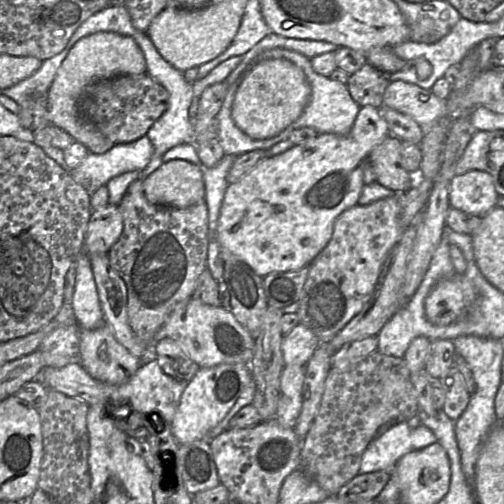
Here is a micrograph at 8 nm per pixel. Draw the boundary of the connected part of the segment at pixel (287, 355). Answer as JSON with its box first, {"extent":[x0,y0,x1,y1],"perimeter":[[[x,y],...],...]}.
{"extent":[282,324,320,366],"perimeter":[[[298,324],[283,337],[282,355],[285,365],[306,366],[320,342],[303,324]]]}

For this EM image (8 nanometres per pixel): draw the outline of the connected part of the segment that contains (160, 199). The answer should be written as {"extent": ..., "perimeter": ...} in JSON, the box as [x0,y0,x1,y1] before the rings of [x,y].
{"extent":[143,159,205,208],"perimeter":[[[175,159],[143,177],[143,189],[152,204],[186,208],[205,198],[202,165]]]}

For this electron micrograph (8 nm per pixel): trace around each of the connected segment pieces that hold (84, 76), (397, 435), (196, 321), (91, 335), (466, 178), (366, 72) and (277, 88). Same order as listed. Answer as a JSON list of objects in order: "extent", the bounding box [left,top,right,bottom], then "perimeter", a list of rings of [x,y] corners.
[{"extent":[47,32,146,154],"perimeter":[[[96,32],[79,39],[62,61],[47,93],[47,111],[51,124],[63,129],[90,153],[103,154],[115,144],[80,111],[80,101],[90,84],[121,75],[146,73],[146,62],[140,47],[130,36],[115,32]]]},{"extent":[359,422,436,474],"perimeter":[[[407,422],[397,423],[370,441],[362,455],[359,474],[391,470],[403,455],[436,442],[433,432],[422,425],[412,428]]]},{"extent":[163,297,255,368],"perimeter":[[[192,297],[170,313],[163,327],[168,338],[178,343],[200,368],[219,364],[250,364],[254,355],[255,339],[230,312]]]},{"extent":[80,324,144,385],"perimeter":[[[103,324],[96,329],[80,328],[82,368],[95,380],[119,385],[128,381],[144,361],[134,357]]]},{"extent":[449,171,498,216],"perimeter":[[[485,171],[466,172],[449,184],[450,207],[470,215],[483,216],[496,207],[498,197],[492,177]]]},{"extent":[346,63,390,106],"perimeter":[[[366,63],[349,76],[346,84],[353,100],[360,106],[383,106],[383,95],[390,83],[388,74]]]},{"extent":[232,59,311,139],"perimeter":[[[284,59],[259,61],[249,68],[232,103],[232,119],[252,139],[268,139],[278,135],[302,114],[311,94],[310,84],[301,68]]]}]

